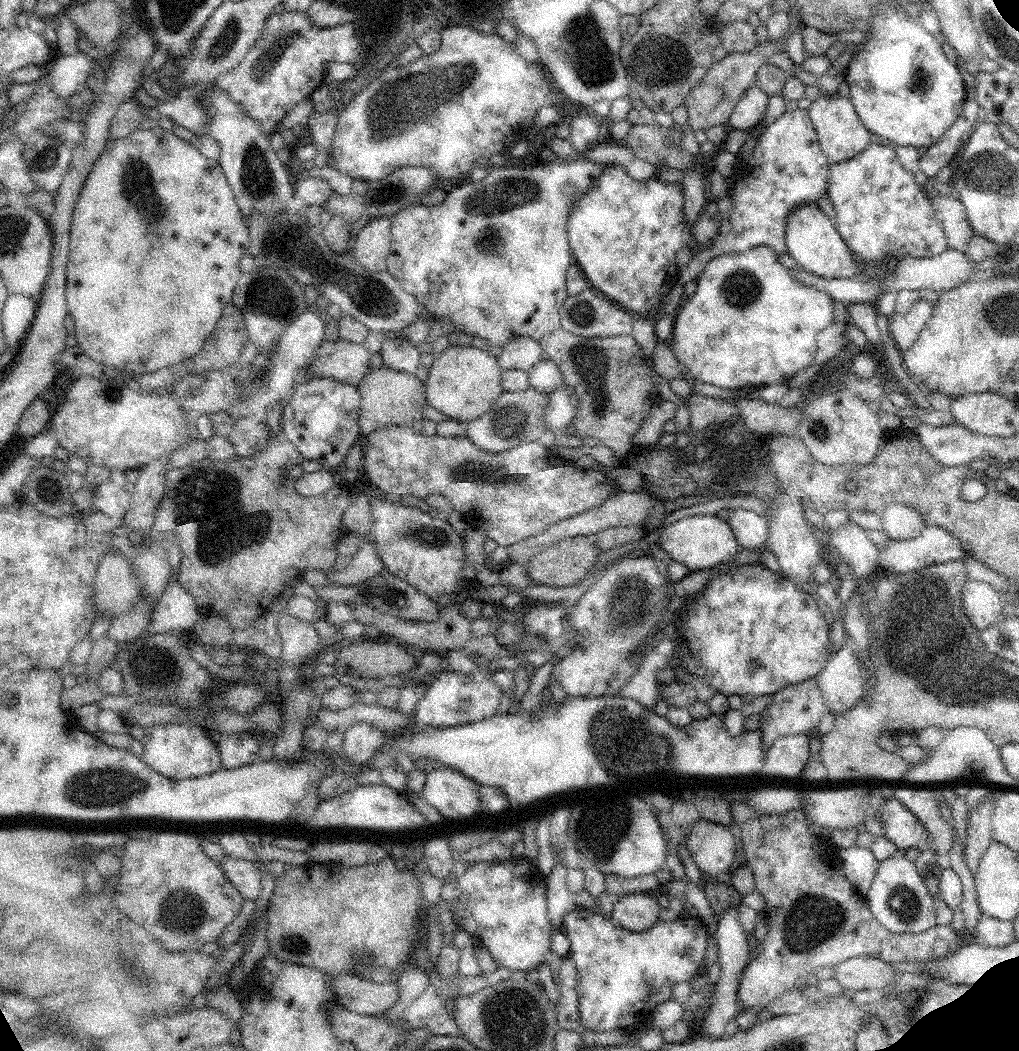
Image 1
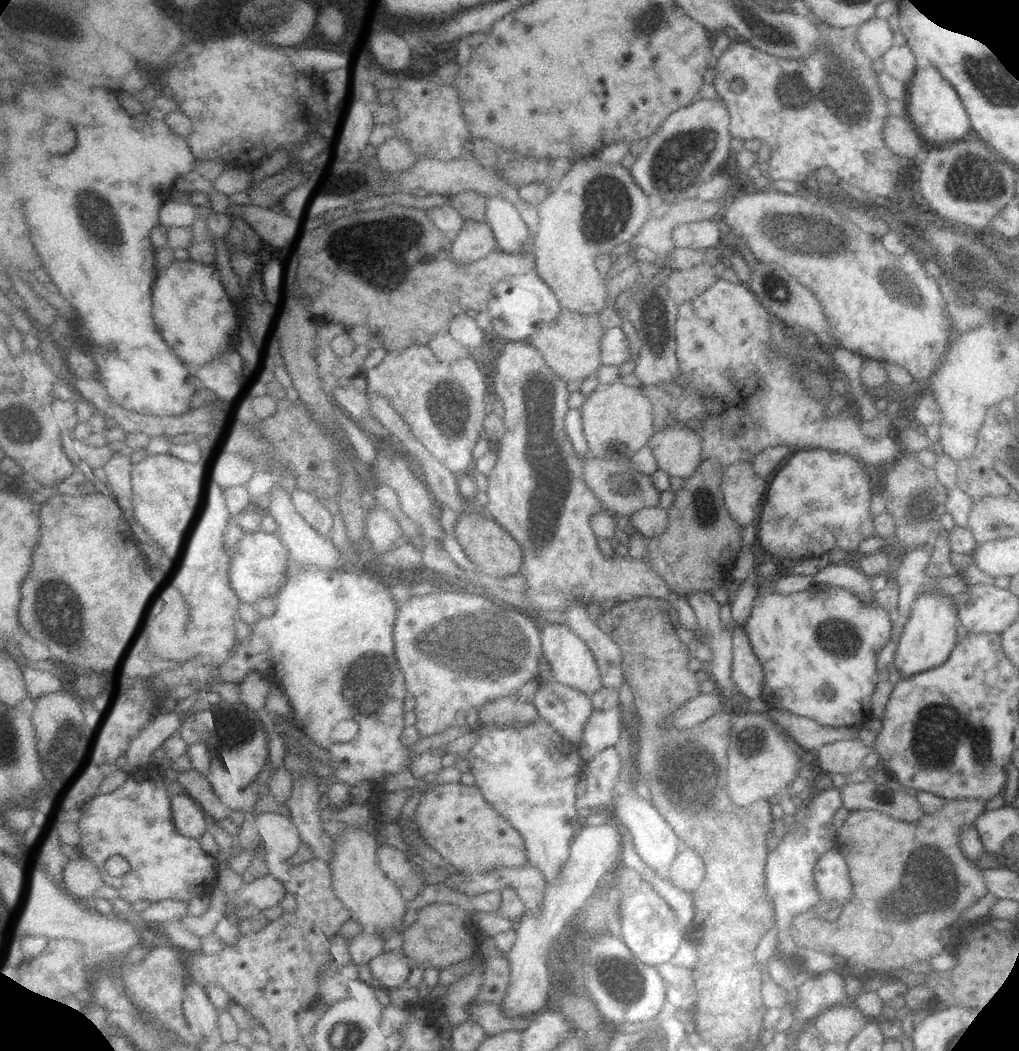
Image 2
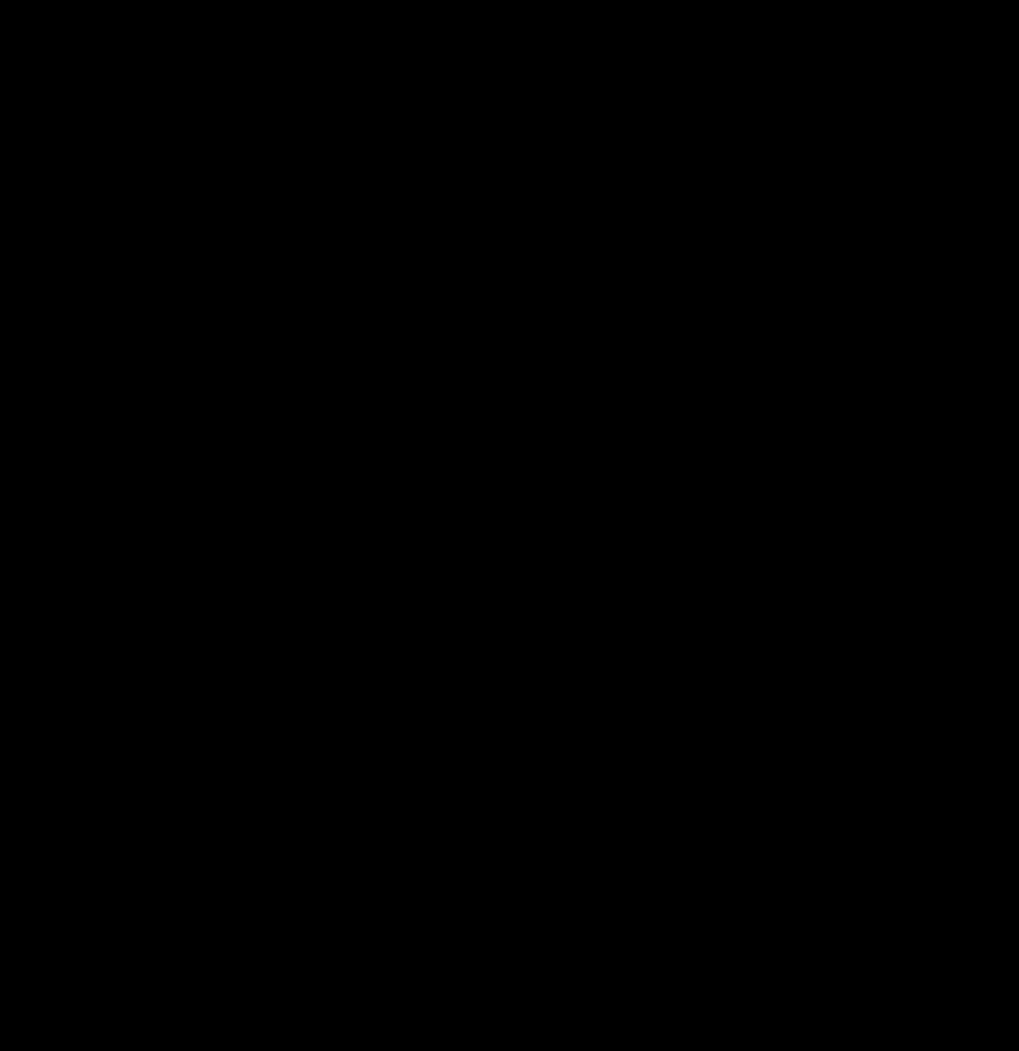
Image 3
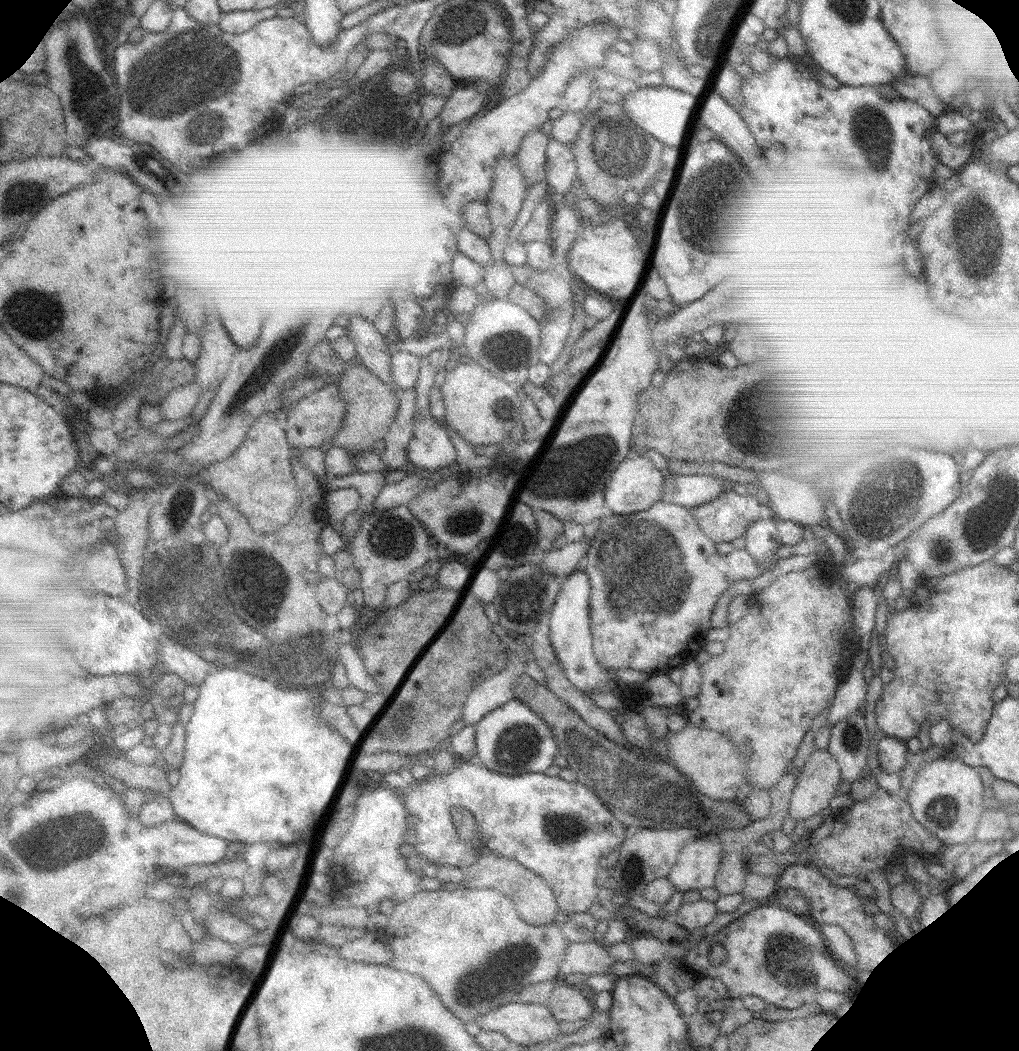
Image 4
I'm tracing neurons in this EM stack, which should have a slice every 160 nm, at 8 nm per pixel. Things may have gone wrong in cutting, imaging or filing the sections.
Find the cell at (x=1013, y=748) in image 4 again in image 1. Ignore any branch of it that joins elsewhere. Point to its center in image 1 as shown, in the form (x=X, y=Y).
(x=1002, y=882)

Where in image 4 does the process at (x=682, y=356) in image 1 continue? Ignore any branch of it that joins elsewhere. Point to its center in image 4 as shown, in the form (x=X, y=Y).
(x=708, y=223)

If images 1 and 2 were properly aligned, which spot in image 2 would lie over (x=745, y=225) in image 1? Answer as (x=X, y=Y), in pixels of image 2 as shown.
(x=886, y=598)

